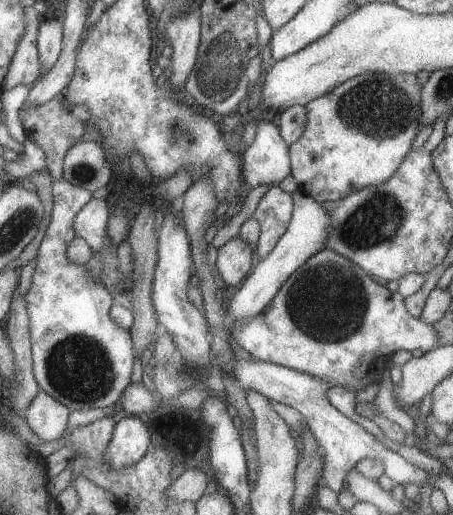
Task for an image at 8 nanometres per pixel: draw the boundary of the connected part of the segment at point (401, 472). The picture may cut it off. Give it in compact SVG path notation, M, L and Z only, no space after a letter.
M256 358L250 359L250 361L234 359L234 369L230 371L230 375L238 381L240 389L244 389L246 392L252 389L272 402L292 407L306 419L306 425L316 438L321 454L324 455L322 457L324 467L322 467L320 482L328 489L338 493L343 486L343 475L354 468L356 462L364 457L381 463L383 473L388 479L391 479L393 484L416 483L419 486L426 485L426 483L432 484L430 475L424 469L408 463L404 457L392 452L388 447L384 447L374 435L370 435L368 430L334 408L326 399L326 391L330 389L328 381L324 383L322 379L316 379L314 375L306 375L302 371L294 371L294 369Z

